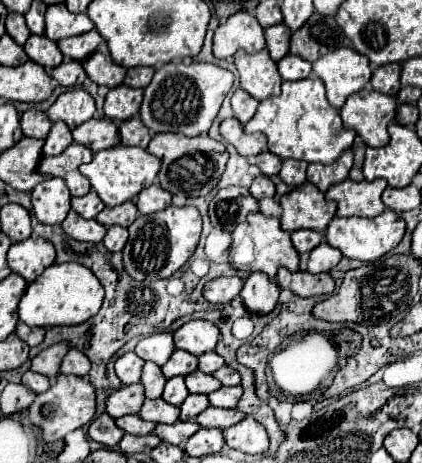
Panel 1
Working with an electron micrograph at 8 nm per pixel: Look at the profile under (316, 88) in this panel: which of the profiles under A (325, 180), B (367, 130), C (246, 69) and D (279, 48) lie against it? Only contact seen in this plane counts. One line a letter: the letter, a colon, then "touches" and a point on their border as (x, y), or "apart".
A: touches (331, 162)
B: touches (344, 125)
C: touches (274, 95)
D: apart

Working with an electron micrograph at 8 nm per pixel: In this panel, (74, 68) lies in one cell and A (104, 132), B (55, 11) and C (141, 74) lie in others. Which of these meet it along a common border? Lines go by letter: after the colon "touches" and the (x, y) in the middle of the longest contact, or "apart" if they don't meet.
A: apart
B: apart
C: apart

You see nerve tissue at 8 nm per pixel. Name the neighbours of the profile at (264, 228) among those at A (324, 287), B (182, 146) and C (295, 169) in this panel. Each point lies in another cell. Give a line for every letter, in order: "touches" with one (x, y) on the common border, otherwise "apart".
A: touches (285, 268)
B: apart
C: apart

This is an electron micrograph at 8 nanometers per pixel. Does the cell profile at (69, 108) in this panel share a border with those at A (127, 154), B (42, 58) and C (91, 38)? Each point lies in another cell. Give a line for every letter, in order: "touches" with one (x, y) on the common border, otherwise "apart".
A: apart
B: apart
C: apart

